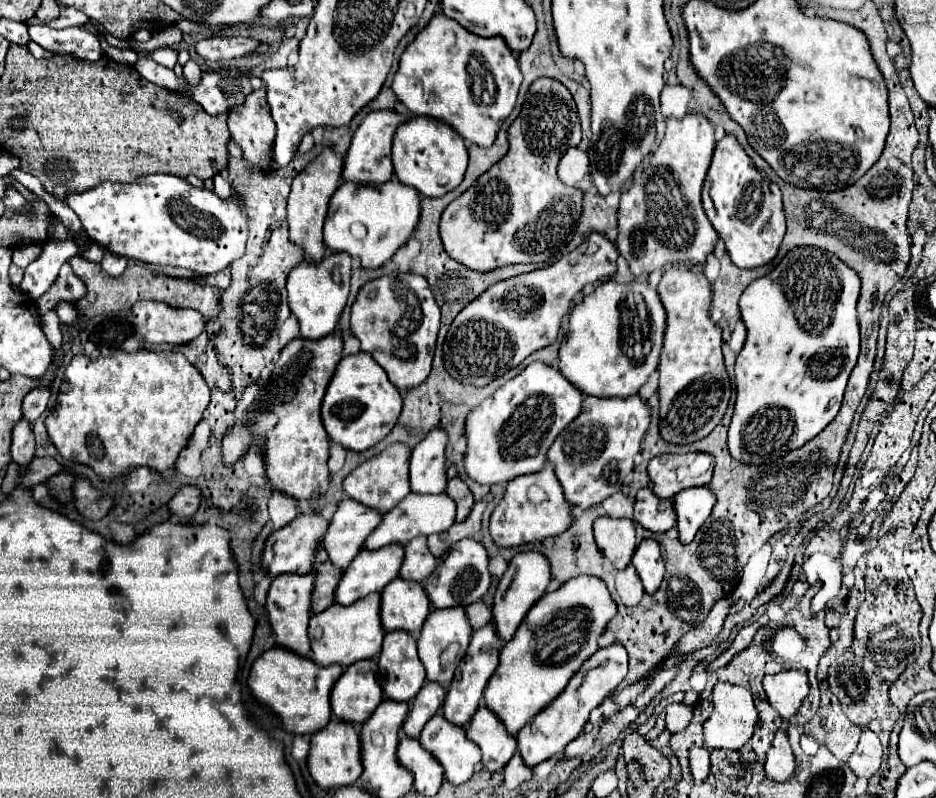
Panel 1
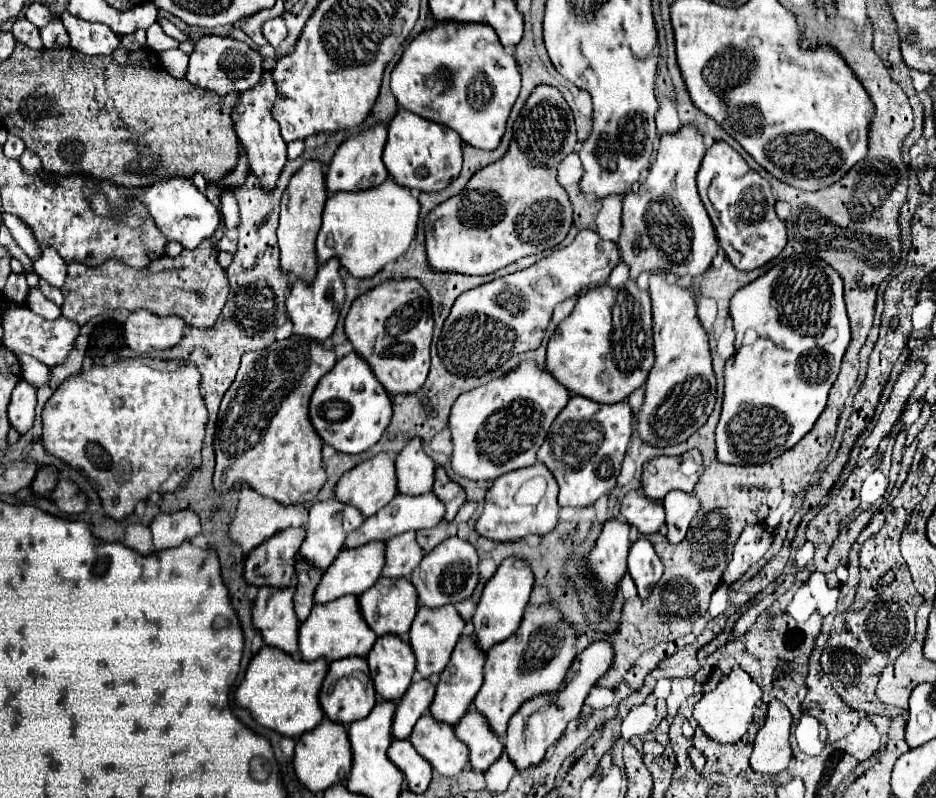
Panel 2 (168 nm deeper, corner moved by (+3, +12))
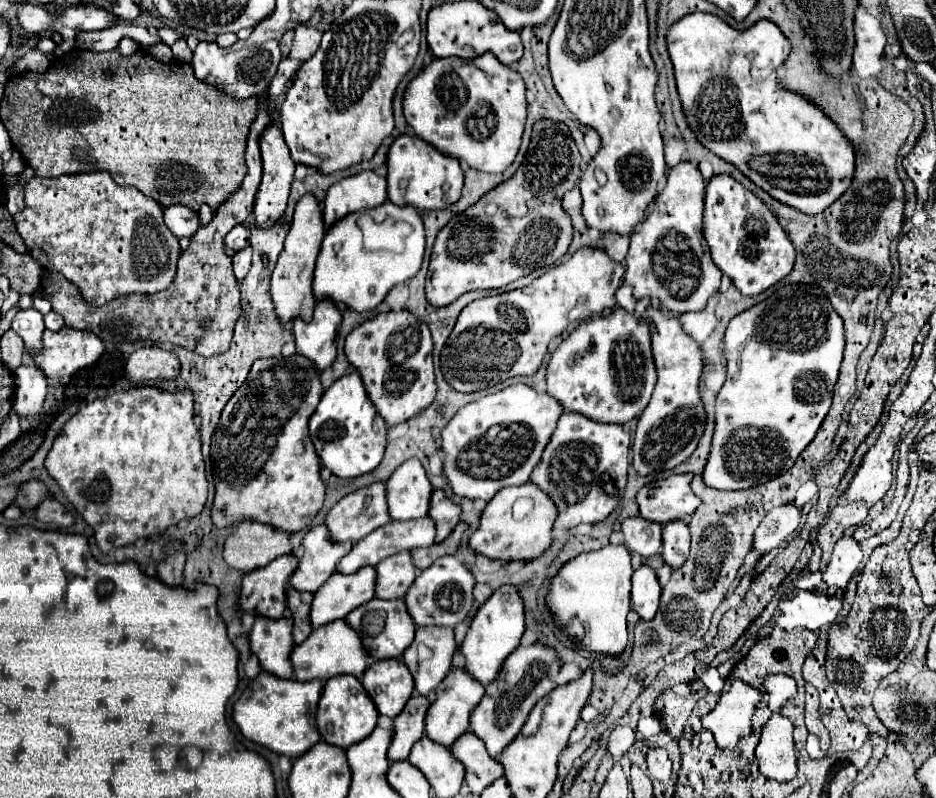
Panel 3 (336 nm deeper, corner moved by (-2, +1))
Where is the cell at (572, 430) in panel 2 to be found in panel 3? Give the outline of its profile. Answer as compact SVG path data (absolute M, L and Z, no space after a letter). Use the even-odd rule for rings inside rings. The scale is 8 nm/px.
M562 413L558 427L544 449L544 455L530 481L546 491L556 507L558 519L556 529L572 529L580 523L598 523L606 519L620 503L626 487L626 469L630 455L630 433L622 425L614 423L592 423L584 415Z

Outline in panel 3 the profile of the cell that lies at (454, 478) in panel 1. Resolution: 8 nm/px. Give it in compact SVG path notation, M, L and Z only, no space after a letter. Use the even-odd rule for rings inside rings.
M436 489L432 493L428 515L436 521L436 543L444 541L454 531L456 523L460 521L460 513L460 505L452 503L442 489Z

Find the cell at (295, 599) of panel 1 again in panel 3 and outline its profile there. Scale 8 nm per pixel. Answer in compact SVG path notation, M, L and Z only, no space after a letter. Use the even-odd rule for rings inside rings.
M258 615L250 633L250 649L258 655L264 671L282 679L292 679L294 667L290 653L294 649L294 639L290 617L264 619Z

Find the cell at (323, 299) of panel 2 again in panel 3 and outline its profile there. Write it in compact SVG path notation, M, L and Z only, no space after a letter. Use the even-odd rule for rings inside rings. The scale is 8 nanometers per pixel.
M328 299L318 301L312 321L304 323L294 319L294 339L296 353L308 357L320 371L330 367L336 357L336 329L342 323L342 313L338 307L332 307Z

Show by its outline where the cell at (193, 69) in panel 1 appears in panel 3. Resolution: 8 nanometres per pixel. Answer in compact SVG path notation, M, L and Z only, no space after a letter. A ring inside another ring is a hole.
M184 37L178 39L178 41L172 45L172 53L174 53L174 59L180 61L180 63L190 63L190 61L192 61L192 51L188 49Z

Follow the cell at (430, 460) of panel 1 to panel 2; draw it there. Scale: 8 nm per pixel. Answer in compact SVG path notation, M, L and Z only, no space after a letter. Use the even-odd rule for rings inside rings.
M411 440L395 458L397 492L419 496L431 492L435 462L423 452L421 440Z

